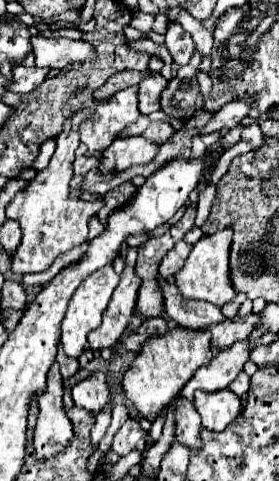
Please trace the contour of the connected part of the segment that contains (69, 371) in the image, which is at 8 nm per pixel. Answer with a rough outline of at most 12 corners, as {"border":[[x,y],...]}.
{"border":[[62,348],[56,362],[64,378],[72,378],[80,370],[78,360],[68,358]]}

